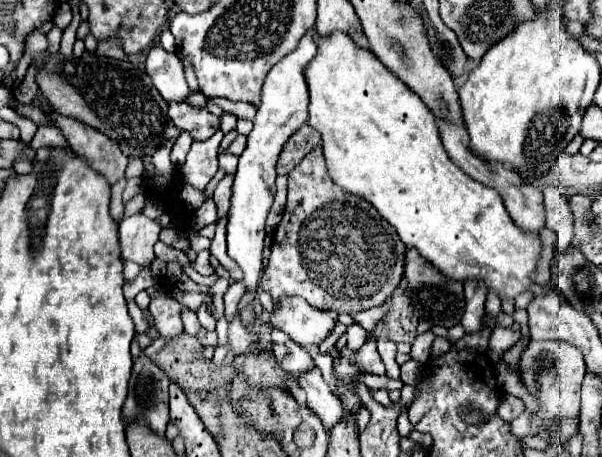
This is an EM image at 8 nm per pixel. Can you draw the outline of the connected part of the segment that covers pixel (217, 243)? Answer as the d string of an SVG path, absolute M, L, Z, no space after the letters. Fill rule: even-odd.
M226 219L224 221L218 221L218 229L216 229L216 237L212 239L212 247L210 247L210 251L212 251L212 255L220 261L220 265L224 267L224 269L228 269L228 267L232 267L232 259L228 257L228 253L226 253L226 237L224 237L224 227L226 227Z

